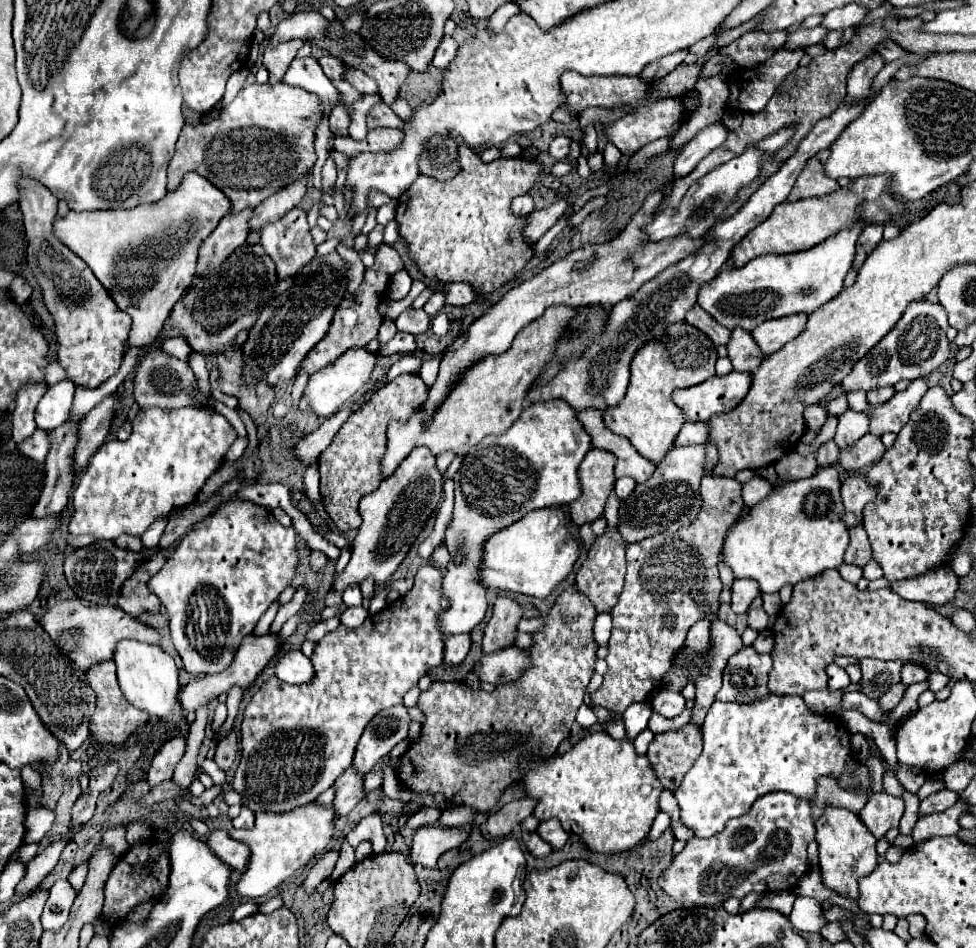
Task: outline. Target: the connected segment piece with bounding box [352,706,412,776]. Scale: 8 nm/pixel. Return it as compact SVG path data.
M404 706L386 708L386 710L378 712L378 716L374 716L374 720L370 720L370 724L364 728L364 732L358 740L354 762L352 762L352 766L356 768L356 772L360 776L368 774L382 756L390 754L390 750L398 742L408 738L410 720L412 718L408 716Z

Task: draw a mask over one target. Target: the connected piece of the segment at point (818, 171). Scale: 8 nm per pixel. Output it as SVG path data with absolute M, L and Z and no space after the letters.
M822 150L806 162L802 174L796 178L796 184L788 196L790 202L810 198L810 196L824 196L824 194L830 194L840 188L838 182L832 180L830 176L826 176L822 170L828 154L830 154L830 150Z

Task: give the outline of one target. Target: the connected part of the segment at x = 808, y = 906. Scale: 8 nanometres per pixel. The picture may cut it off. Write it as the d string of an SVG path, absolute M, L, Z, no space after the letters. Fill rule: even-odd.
M796 894L796 900L794 900L794 908L792 908L792 914L790 914L790 920L794 922L794 928L796 930L806 930L806 932L818 932L826 920L822 918L822 906L812 900L812 898L804 898L804 896L798 896Z

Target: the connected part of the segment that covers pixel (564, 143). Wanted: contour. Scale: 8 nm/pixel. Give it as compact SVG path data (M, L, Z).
M556 136L556 138L550 142L548 154L550 154L554 160L564 160L566 154L568 154L568 146L570 146L570 138L566 138L566 136Z

